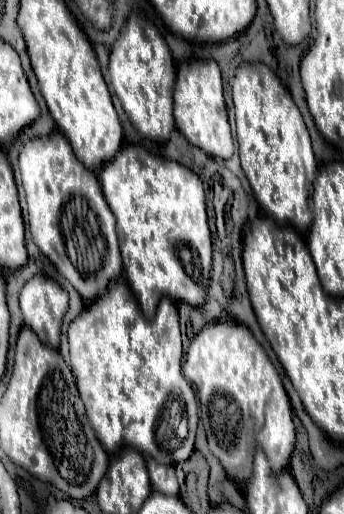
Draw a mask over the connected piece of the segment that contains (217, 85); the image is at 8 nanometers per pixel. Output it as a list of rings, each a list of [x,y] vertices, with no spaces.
[[[214,59],[208,61],[186,61],[178,69],[174,87],[174,119],[178,131],[206,155],[214,159],[230,159],[234,153],[232,133],[228,125],[220,67]]]

